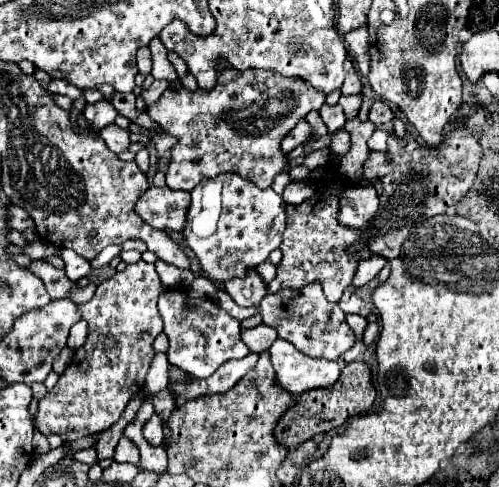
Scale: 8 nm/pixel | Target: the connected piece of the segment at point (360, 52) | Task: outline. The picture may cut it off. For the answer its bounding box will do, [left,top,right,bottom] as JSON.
[343,26,369,76]

